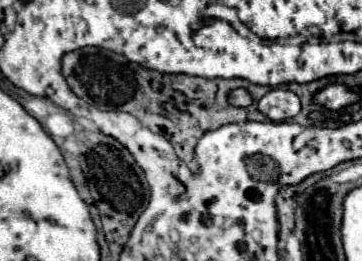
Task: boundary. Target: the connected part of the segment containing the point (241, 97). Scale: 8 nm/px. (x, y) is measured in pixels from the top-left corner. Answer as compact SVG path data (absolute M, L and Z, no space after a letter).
M234 88L228 94L228 104L236 106L236 108L248 108L252 104L252 94L246 88Z

